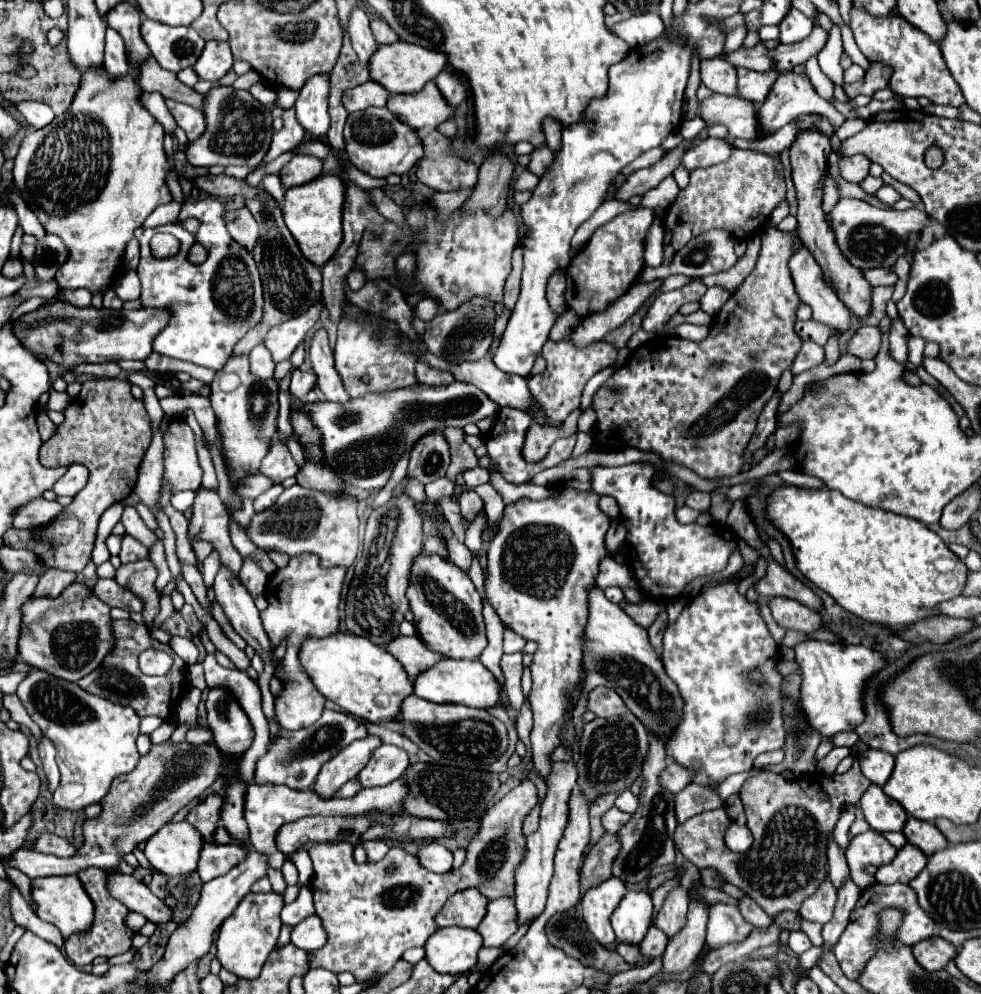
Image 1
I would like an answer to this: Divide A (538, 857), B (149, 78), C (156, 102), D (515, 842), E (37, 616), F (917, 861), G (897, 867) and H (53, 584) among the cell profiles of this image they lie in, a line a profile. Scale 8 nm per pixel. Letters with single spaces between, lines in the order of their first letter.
A
B
C
D
E
F G
H

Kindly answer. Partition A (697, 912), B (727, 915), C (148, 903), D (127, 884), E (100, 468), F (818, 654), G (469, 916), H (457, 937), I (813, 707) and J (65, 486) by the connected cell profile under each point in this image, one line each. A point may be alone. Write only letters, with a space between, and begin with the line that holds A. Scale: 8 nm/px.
A
B
C D
E
F I
G
H
J

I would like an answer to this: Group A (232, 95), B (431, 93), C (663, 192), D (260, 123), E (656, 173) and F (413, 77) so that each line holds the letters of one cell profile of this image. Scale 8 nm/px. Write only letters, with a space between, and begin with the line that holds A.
A D
B
C
E
F

